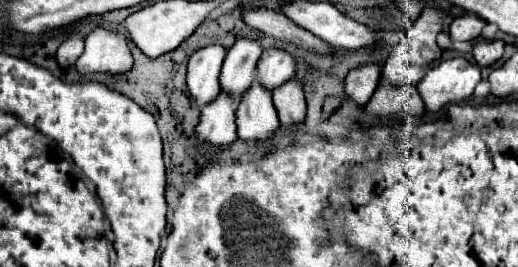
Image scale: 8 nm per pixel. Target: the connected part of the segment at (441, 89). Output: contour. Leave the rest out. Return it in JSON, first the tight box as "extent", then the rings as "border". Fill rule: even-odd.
{"extent":[418,59,480,113],"border":[[[448,59],[448,61],[442,61],[438,67],[426,71],[422,83],[418,85],[418,91],[424,101],[424,109],[428,113],[436,113],[448,103],[460,103],[460,101],[470,99],[474,93],[474,87],[478,83],[480,83],[480,67],[478,65],[472,65],[466,59]]]}

